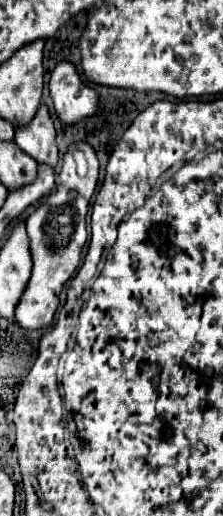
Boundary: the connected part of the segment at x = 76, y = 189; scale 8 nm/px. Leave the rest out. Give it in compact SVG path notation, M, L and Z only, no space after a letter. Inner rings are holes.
M84 142L70 146L62 160L60 184L48 198L44 198L44 202L26 220L34 268L32 268L32 276L28 280L28 288L24 290L24 296L20 300L20 306L16 306L16 322L26 332L44 330L44 328L54 326L54 316L56 316L56 310L60 304L60 292L62 292L64 284L74 276L74 272L80 264L82 248L88 238L86 214L88 214L90 198L96 192L96 184L98 184L98 158L96 158L92 146L88 146ZM74 150L82 150L86 154L86 160L88 160L86 176L78 176L78 172L76 172L76 162L72 158Z

